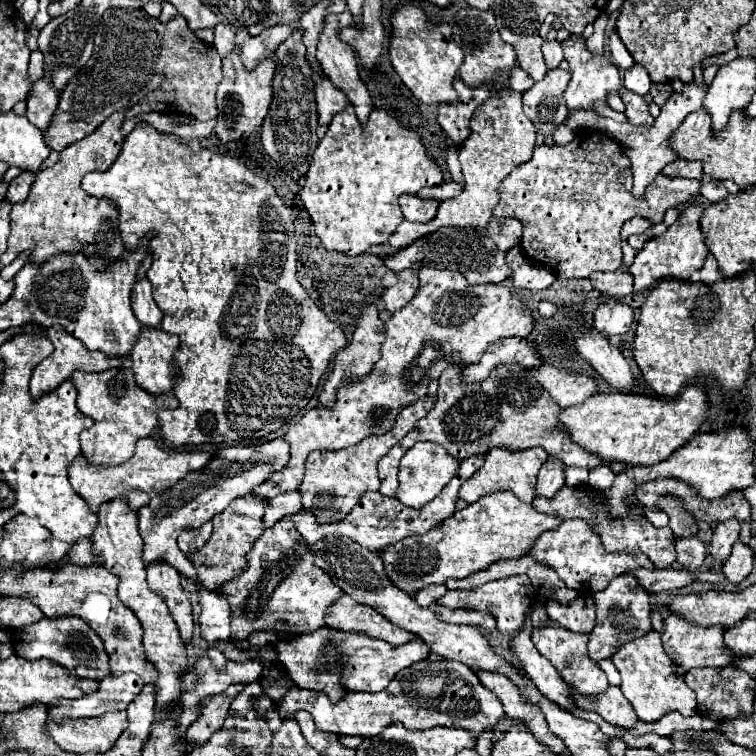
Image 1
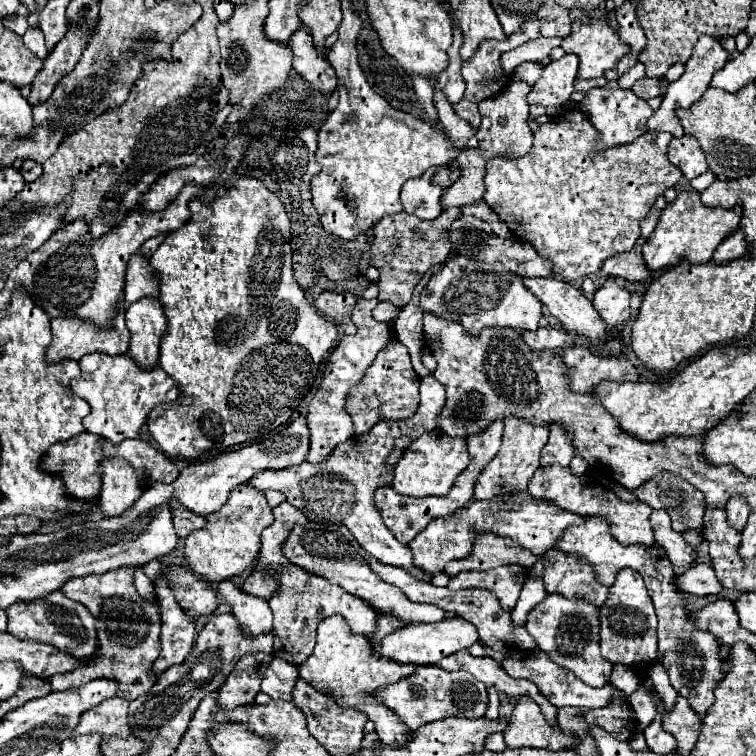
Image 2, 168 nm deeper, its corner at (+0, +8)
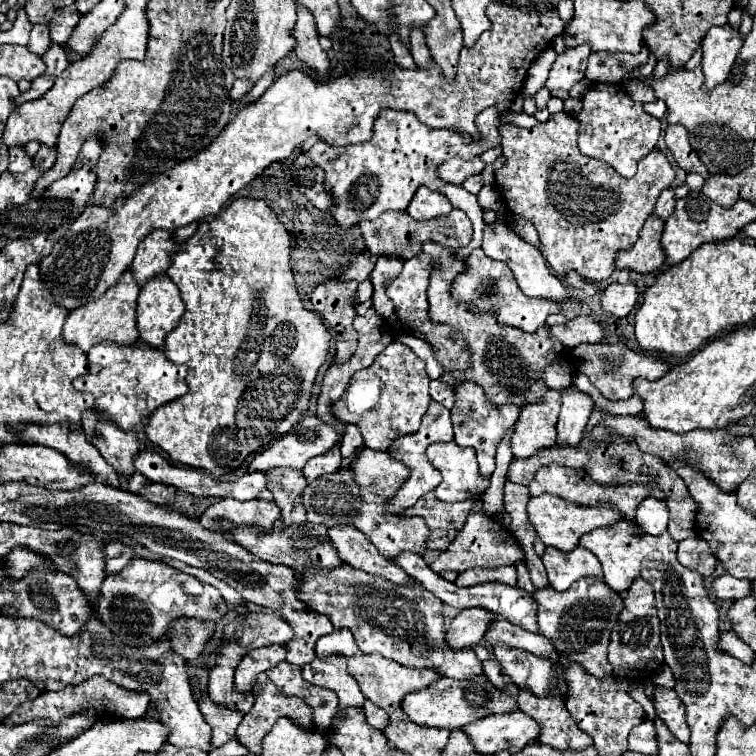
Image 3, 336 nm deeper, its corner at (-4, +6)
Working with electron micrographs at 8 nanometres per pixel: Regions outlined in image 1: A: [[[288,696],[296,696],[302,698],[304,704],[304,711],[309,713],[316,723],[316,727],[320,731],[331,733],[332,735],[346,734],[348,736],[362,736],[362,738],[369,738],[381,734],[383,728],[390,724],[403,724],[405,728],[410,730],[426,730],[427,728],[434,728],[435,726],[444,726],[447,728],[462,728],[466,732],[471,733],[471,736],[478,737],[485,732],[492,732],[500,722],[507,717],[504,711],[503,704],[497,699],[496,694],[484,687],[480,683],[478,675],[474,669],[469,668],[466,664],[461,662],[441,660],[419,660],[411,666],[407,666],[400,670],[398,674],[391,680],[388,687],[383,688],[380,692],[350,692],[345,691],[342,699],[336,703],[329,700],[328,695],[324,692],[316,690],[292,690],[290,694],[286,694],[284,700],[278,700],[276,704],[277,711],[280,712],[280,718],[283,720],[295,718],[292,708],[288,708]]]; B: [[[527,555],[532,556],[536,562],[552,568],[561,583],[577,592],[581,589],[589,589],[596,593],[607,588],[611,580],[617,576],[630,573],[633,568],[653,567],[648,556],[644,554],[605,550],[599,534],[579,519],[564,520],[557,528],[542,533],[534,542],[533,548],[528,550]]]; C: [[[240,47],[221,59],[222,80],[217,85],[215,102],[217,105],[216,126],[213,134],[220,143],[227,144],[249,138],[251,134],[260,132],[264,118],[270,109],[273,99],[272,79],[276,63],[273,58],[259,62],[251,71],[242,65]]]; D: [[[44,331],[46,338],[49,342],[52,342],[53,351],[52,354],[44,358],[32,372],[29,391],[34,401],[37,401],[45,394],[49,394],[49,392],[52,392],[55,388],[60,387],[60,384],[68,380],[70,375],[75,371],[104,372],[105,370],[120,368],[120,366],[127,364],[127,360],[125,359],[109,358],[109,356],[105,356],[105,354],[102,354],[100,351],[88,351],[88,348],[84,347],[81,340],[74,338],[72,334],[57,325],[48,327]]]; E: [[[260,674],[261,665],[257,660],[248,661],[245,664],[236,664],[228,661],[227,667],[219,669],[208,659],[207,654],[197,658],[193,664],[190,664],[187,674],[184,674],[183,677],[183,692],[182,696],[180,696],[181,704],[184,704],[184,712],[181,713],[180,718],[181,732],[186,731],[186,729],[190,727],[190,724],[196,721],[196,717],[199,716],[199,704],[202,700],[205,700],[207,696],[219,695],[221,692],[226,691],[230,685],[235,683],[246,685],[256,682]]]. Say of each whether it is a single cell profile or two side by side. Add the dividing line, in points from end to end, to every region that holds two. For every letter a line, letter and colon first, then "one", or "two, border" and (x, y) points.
A: one
B: one
C: one
D: one
E: one

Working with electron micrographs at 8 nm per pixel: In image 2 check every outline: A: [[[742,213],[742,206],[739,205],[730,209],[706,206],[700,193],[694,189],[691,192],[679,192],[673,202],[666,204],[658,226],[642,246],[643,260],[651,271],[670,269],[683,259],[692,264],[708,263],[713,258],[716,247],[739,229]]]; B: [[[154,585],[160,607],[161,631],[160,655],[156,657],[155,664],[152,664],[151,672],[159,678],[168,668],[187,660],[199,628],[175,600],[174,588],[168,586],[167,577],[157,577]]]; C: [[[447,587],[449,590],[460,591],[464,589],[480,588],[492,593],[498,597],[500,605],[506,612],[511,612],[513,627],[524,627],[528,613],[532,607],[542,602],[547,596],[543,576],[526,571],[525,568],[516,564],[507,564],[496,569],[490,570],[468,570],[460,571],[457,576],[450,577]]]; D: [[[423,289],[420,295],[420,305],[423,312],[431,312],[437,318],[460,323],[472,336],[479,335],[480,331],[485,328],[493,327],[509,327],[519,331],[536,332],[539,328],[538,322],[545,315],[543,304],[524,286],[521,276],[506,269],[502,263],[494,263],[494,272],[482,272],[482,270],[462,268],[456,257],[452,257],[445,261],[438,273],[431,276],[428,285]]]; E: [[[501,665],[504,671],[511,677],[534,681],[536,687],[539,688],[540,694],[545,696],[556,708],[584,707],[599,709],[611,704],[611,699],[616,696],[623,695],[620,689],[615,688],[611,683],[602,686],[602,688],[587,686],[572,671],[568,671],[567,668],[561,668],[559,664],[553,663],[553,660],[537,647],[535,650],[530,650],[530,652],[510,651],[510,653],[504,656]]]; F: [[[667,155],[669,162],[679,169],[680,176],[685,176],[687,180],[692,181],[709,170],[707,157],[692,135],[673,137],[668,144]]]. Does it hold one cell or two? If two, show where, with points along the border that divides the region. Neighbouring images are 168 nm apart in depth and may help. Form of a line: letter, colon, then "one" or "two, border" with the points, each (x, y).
A: one
B: one
C: two, border (527, 572), (520, 592), (511, 611)
D: one
E: one
F: one

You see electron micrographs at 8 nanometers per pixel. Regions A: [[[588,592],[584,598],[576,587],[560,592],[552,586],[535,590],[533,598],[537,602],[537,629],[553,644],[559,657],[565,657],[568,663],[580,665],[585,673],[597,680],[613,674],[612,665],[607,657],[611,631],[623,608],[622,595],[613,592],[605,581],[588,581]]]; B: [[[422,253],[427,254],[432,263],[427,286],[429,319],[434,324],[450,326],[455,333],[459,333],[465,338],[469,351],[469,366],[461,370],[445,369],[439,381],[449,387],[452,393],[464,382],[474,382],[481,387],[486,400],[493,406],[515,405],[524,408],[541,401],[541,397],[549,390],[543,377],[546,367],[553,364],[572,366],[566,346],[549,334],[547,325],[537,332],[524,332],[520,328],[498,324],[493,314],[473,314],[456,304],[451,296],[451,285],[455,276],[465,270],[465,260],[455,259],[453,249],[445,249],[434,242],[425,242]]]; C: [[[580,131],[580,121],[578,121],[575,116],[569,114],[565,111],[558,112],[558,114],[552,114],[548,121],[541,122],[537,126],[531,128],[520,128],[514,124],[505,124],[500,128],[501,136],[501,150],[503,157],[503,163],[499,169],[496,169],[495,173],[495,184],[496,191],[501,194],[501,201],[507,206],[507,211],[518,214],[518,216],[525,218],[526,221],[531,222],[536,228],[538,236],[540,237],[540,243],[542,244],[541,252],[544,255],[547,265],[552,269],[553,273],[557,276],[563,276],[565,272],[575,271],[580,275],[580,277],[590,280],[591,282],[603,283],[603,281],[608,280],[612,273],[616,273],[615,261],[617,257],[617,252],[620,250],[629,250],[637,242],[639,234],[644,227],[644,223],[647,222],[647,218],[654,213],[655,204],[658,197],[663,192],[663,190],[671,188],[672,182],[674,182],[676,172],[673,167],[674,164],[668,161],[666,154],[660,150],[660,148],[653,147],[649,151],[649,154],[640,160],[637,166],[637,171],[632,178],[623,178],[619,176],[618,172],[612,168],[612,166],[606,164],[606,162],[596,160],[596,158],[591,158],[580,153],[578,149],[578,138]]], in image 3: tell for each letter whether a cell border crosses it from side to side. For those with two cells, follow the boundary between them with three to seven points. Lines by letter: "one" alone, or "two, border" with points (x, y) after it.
A: one
B: one
C: one

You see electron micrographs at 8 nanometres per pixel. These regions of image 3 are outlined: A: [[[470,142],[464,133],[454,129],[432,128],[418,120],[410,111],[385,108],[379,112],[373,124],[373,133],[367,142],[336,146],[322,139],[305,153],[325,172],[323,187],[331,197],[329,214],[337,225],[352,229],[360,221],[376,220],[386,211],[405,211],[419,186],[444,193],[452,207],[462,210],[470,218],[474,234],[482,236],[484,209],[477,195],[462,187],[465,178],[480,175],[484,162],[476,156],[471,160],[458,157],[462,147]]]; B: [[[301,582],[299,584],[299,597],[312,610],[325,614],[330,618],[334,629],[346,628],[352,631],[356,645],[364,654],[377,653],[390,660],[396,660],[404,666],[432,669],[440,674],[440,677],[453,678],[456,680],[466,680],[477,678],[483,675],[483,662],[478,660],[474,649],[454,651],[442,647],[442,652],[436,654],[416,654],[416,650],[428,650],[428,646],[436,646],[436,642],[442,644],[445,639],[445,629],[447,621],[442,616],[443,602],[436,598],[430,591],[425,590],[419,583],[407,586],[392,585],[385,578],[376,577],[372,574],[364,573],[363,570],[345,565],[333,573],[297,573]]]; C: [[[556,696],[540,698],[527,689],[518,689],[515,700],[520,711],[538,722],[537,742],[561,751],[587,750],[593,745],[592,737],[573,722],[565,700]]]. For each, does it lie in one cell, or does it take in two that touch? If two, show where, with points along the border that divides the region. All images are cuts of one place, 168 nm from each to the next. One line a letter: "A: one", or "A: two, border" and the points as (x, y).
A: two, border (457, 157), (454, 156), (444, 161), (436, 169), (436, 172), (446, 183), (461, 187)
B: one
C: one

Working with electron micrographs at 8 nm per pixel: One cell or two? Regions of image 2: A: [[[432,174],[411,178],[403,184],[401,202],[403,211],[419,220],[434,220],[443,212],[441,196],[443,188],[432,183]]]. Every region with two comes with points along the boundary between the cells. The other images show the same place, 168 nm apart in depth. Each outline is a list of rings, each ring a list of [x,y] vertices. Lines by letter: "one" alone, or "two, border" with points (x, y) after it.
A: one

